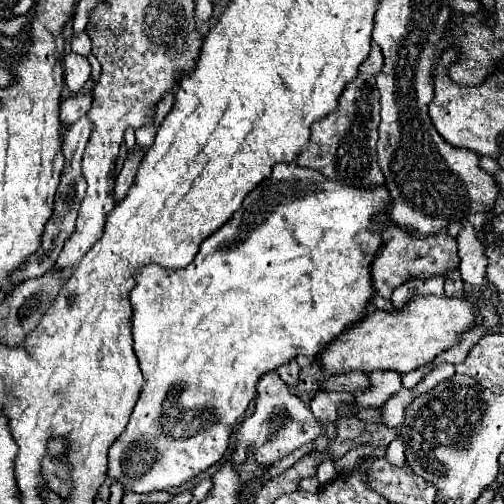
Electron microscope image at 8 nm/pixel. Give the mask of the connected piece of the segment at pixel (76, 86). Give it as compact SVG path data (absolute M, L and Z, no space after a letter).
M68 53L62 59L62 67L64 67L64 81L68 85L68 89L72 93L78 93L90 79L90 63L86 57L76 55L76 53Z

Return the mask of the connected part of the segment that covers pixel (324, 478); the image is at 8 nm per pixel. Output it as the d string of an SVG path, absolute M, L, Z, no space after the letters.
M326 461L326 463L320 463L318 471L316 471L316 477L320 481L320 485L326 485L330 481L334 481L338 477L338 471L336 471L336 465L332 461Z

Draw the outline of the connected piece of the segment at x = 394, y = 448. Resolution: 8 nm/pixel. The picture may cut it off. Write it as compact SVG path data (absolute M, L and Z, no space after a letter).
M394 439L388 449L386 449L386 455L384 455L394 467L402 467L404 463L404 443L400 439Z

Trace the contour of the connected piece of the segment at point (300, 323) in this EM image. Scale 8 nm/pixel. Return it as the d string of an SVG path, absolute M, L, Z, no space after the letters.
M280 163L272 169L270 177L264 179L264 183L260 183L254 191L250 191L250 195L244 199L238 211L218 231L214 231L208 239L202 241L200 251L196 253L194 261L186 269L168 271L160 265L142 267L134 275L136 285L130 293L130 303L132 303L134 353L140 361L142 373L146 375L146 383L130 415L128 429L114 441L110 449L110 469L108 469L110 479L122 481L124 491L150 493L150 491L180 487L184 481L190 481L198 473L206 471L210 465L218 463L228 449L230 435L234 431L232 421L236 425L236 421L244 415L250 401L256 397L256 383L264 373L274 371L276 367L288 363L290 359L298 355L318 357L340 333L352 329L358 321L362 321L362 317L366 315L366 305L374 295L370 265L372 265L376 251L382 245L382 237L370 231L370 227L372 227L372 219L376 219L380 213L388 215L388 211L390 211L390 193L386 185L348 187L344 183L336 183L334 179L324 177L320 171L304 169L304 167L298 167L296 163L284 163L284 165Z

